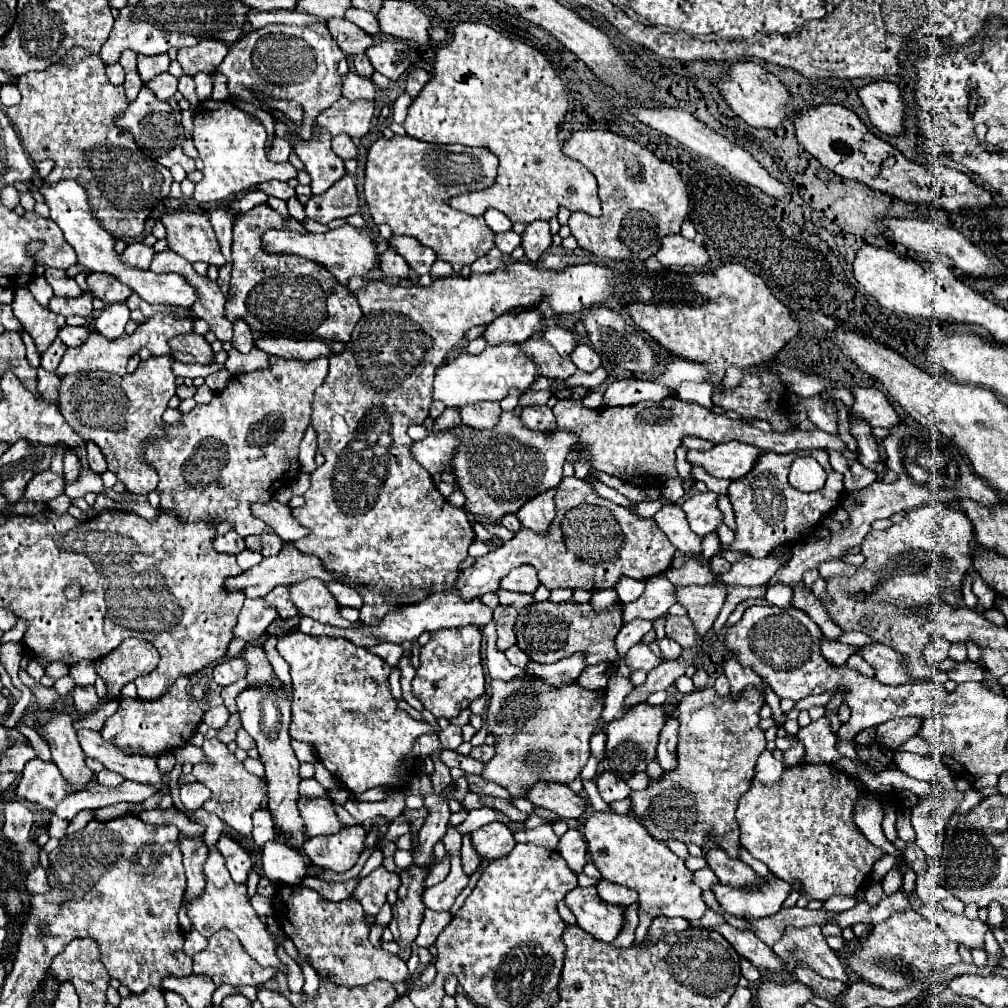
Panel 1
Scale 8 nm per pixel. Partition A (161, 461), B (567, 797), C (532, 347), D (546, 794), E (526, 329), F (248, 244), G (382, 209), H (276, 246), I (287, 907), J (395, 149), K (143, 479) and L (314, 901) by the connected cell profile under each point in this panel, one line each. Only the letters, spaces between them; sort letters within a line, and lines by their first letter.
A
B D
C
E
F
G J
H
I L
K

